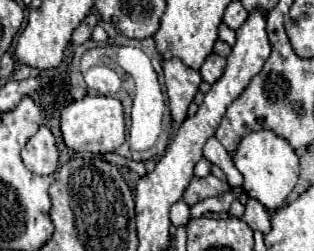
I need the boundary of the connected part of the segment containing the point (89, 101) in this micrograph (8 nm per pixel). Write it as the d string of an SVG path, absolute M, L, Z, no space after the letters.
M84 96L82 100L76 100L62 110L60 130L64 144L72 152L90 152L90 154L116 152L124 144L126 136L122 104L112 96Z

